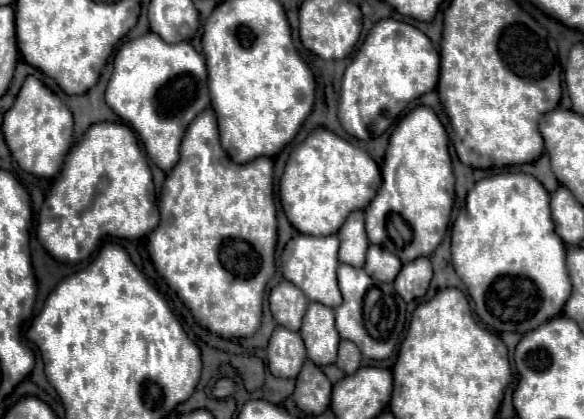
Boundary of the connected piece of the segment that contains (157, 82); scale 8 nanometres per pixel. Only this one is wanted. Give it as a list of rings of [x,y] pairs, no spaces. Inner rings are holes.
[[[144,34],[120,46],[106,88],[106,104],[134,128],[152,162],[164,172],[180,158],[180,140],[188,124],[210,104],[204,58],[190,42],[166,44],[158,34]]]

